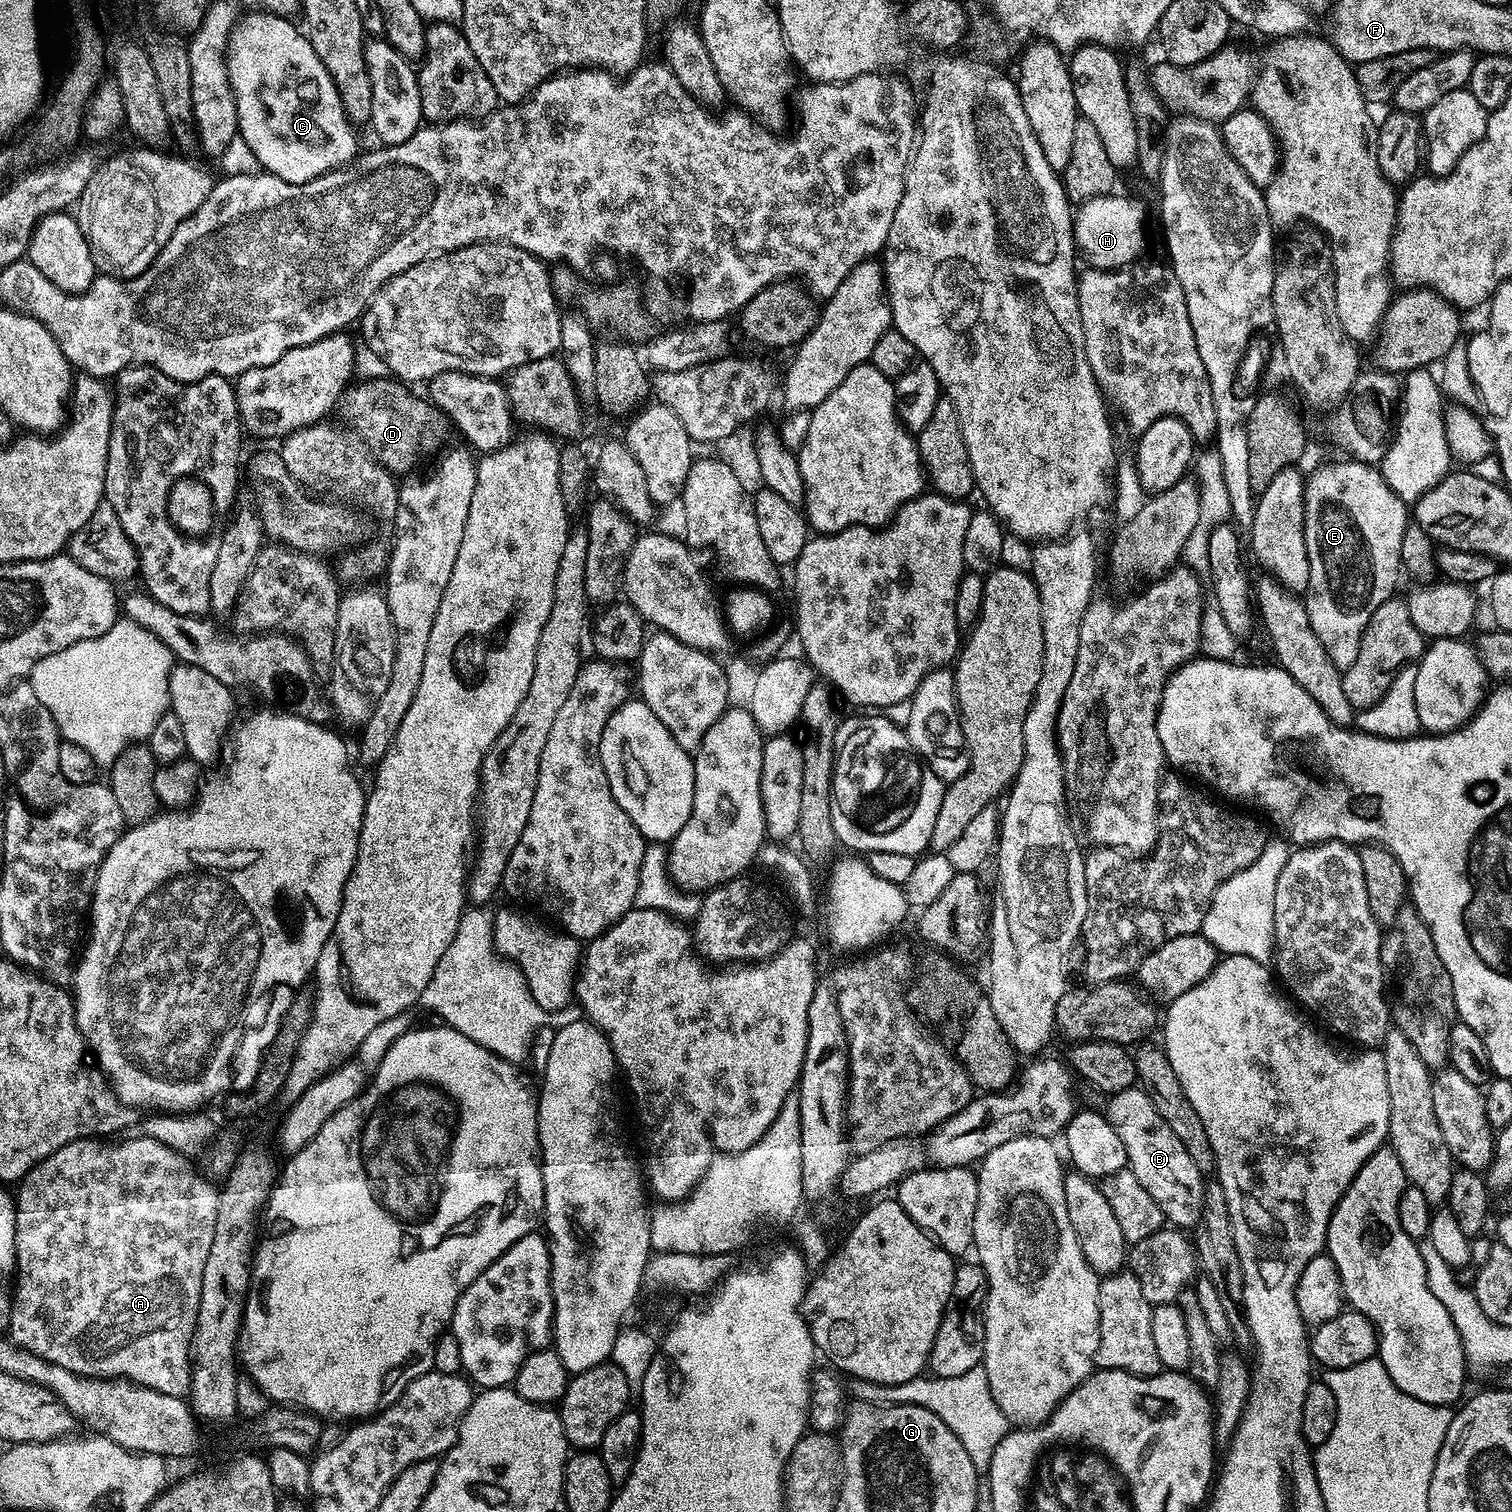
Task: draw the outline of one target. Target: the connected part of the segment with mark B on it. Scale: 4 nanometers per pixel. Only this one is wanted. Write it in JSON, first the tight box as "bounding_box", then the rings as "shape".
{"bounding_box":[1106,1086,1205,1230],"shape":[[[1133,1086],[1124,1092],[1115,1093],[1111,1100],[1112,1105],[1108,1108],[1108,1114],[1106,1113],[1107,1124],[1112,1128],[1114,1134],[1121,1139],[1122,1146],[1126,1148],[1128,1168],[1134,1174],[1134,1178],[1138,1178],[1138,1182],[1144,1187],[1145,1197],[1155,1207],[1162,1210],[1164,1219],[1169,1225],[1180,1230],[1195,1229],[1202,1215],[1200,1206],[1204,1202],[1205,1177],[1198,1170],[1194,1158],[1190,1158],[1190,1154],[1186,1154],[1186,1148],[1182,1146],[1182,1142],[1178,1142],[1178,1138],[1174,1138],[1174,1132],[1166,1126],[1158,1114],[1158,1110],[1154,1110],[1152,1100],[1147,1092]]]}

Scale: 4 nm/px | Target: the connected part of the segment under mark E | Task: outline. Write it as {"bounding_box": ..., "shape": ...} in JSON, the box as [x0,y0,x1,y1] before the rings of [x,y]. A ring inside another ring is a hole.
{"bounding_box":[1302,462,1410,670],"shape":[[[1340,462],[1344,464],[1324,464],[1321,468],[1313,470],[1304,480],[1304,545],[1306,546],[1306,558],[1308,559],[1308,584],[1302,593],[1302,605],[1307,625],[1312,629],[1320,645],[1324,647],[1324,653],[1328,661],[1337,670],[1349,668],[1354,662],[1358,652],[1360,638],[1364,633],[1364,627],[1370,622],[1370,614],[1382,606],[1382,602],[1393,599],[1396,588],[1396,571],[1401,571],[1400,550],[1404,529],[1410,524],[1410,512],[1406,509],[1405,501],[1401,500],[1388,488],[1387,483],[1379,471],[1371,463]]]}

